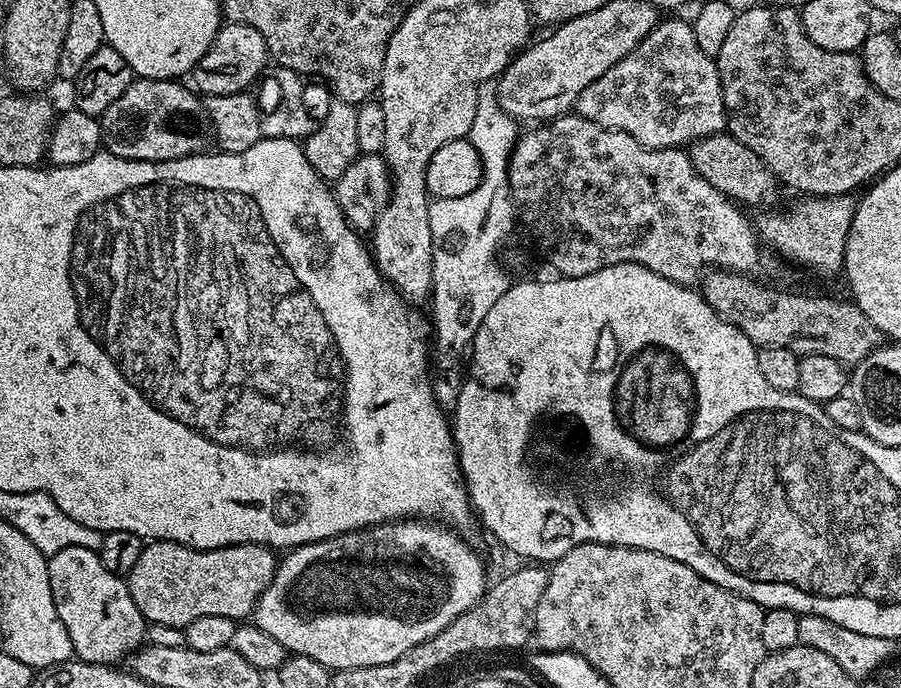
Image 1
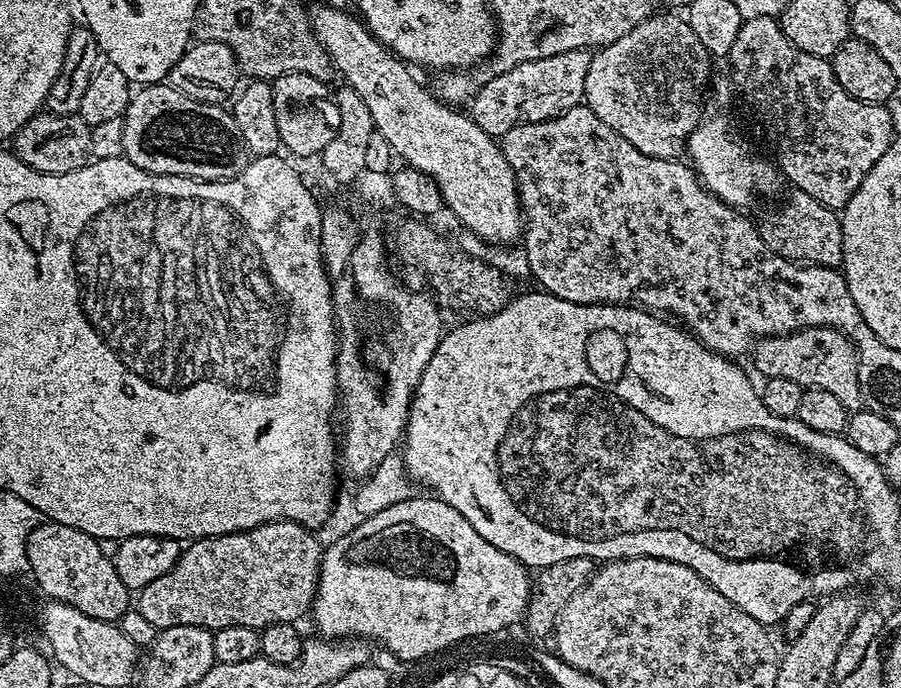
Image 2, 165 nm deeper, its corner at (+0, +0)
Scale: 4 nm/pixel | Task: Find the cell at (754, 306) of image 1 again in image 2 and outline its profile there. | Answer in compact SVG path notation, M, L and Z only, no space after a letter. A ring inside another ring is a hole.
M800 328L785 336L761 336L755 341L751 356L761 377L790 378L790 382L798 382L803 388L830 390L850 414L860 411L864 403L856 346L837 328Z

